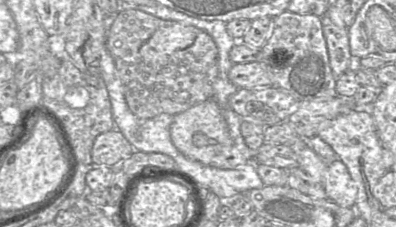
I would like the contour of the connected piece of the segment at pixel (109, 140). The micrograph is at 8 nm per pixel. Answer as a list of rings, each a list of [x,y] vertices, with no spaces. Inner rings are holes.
[[[108,131],[98,135],[91,150],[94,166],[114,166],[135,152],[132,145],[119,131]]]

